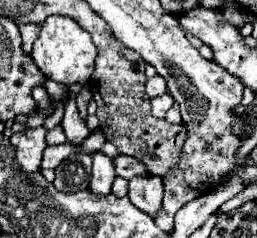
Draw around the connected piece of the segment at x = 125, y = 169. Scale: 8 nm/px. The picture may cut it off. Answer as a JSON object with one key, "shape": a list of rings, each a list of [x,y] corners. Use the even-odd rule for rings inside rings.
{"shape":[[[119,154],[117,158],[113,158],[115,162],[115,172],[121,178],[133,178],[133,176],[147,176],[147,168],[143,168],[143,164],[139,164],[137,160],[131,160],[131,156],[123,156]]]}

